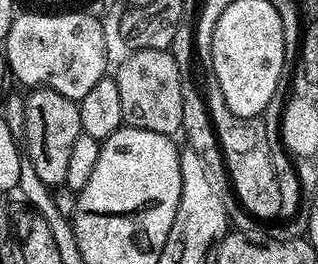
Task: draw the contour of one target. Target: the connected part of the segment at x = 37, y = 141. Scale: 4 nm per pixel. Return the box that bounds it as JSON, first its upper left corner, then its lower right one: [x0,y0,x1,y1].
[22,88,82,188]

